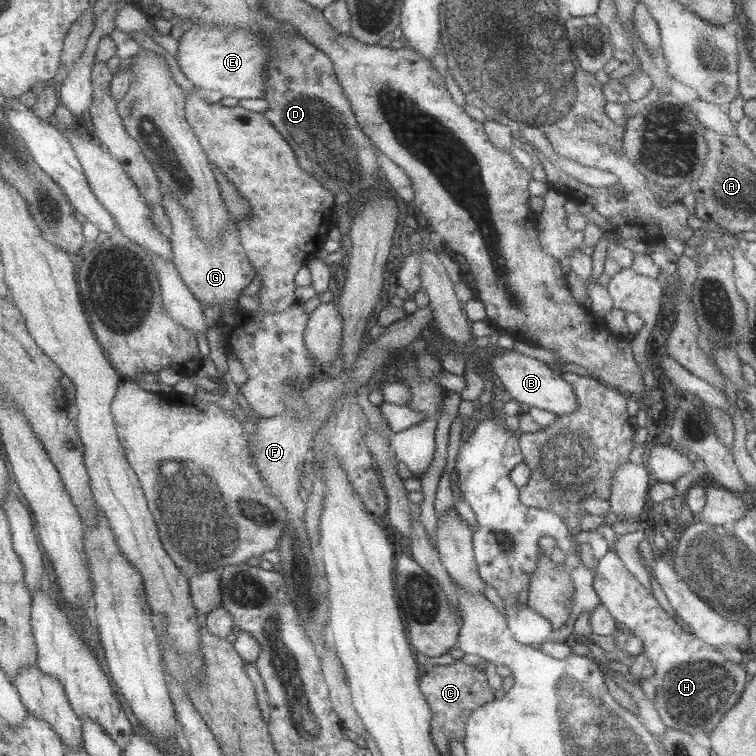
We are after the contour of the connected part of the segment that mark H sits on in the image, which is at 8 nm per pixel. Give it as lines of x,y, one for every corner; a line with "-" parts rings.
607,551
599,560
596,562
596,570
594,572
594,577
592,578
592,587
595,591
595,594
598,596
600,603
607,609
607,612
614,618
615,622
623,624
630,634
632,634
632,639
638,639
642,642
642,647
639,653
643,654
650,664
653,666
653,675
651,676
653,680
653,688
655,691
654,705
657,710
658,716
661,720
661,723
667,728
673,728
675,730
685,730
689,735
694,735
696,732
703,732
703,734
709,736
713,732
713,728
717,726
717,722
721,720
721,716
725,716
729,712
729,708
733,706
740,697
740,694
743,692
744,686
746,685
745,676
747,672
743,669
742,664
733,663
721,655
721,653
715,651
715,647
703,642
701,639
698,639
695,635
683,631
673,620
673,617
670,617
659,607
657,600
651,595
651,591
645,589
645,587
640,584
625,567
623,563
613,551

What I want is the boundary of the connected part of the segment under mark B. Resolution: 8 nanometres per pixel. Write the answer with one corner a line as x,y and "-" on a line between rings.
514,349
505,350
499,356
492,356
492,351
486,351
488,361
491,363
493,372
499,377
505,390
519,404
527,404
535,408
548,410
556,415
570,413
577,408
576,394
573,388
554,368
549,368
545,363
535,360
526,354
521,354

